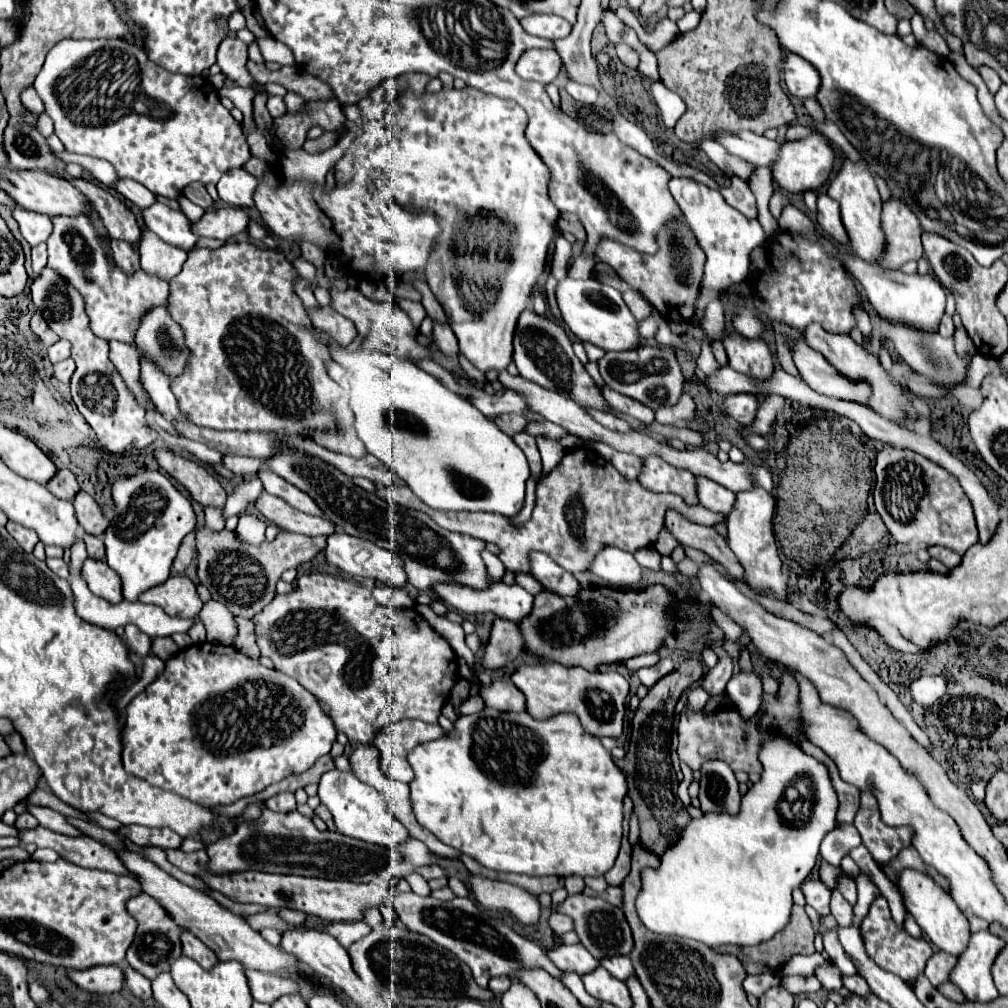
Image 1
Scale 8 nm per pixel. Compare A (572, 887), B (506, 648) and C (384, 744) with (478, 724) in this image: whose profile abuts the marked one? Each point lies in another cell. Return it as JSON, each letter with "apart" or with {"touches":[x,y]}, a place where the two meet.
{"A":{"touches":[574,875]},"B":"apart","C":{"touches":[413,749]}}

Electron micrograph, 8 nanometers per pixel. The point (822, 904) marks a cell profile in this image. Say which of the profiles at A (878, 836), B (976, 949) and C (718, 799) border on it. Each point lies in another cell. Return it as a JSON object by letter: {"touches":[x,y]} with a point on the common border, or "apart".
{"A":"apart","B":"apart","C":"apart"}

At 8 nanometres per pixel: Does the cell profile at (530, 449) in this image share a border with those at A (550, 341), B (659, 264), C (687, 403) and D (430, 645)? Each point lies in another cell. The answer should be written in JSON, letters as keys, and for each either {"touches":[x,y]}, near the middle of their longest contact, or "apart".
{"A":"apart","B":"apart","C":"apart","D":"apart"}

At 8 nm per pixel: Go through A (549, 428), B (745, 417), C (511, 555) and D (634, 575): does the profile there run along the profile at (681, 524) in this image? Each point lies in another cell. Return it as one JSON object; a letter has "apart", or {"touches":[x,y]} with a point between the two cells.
{"A":"apart","B":"apart","C":{"touches":[686,517]},"D":"apart"}

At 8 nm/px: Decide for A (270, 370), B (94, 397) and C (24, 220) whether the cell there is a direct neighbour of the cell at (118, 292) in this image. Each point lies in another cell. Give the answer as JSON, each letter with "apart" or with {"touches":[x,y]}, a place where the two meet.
{"A":{"touches":[168,292]},"B":{"touches":[83,300]},"C":{"touches":[50,230]}}

